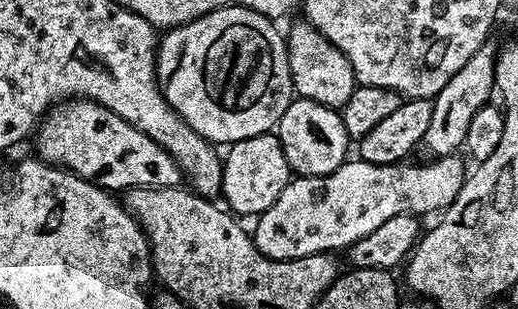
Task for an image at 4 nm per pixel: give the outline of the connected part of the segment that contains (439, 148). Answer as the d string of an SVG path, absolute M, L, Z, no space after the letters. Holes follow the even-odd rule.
M488 41L453 73L453 77L437 93L433 100L433 117L429 121L429 129L425 129L425 137L422 146L427 147L428 156L438 157L441 155L454 155L467 142L469 125L473 117L482 107L488 106L492 102L495 91L495 61L497 58L497 47L494 42ZM492 95L492 99L491 99Z

